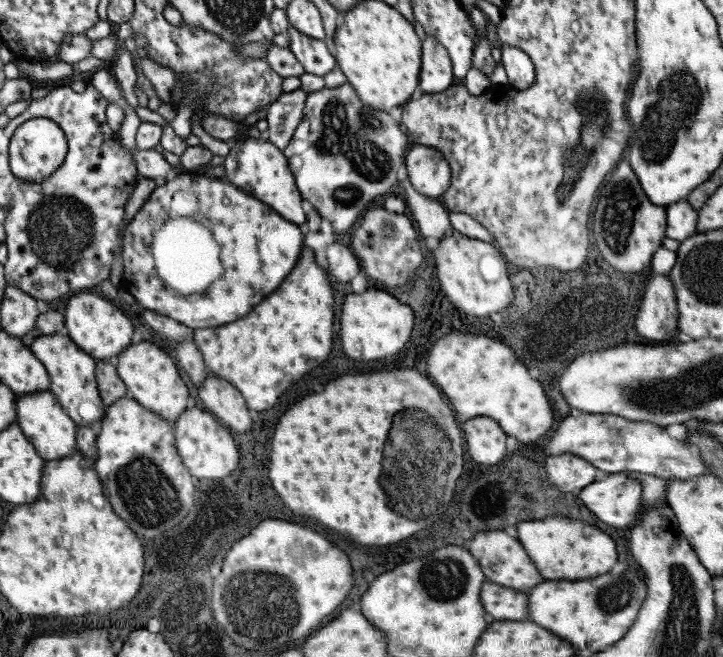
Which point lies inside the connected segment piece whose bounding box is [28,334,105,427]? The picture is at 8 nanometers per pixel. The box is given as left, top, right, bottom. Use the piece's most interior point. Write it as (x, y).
(72, 383)

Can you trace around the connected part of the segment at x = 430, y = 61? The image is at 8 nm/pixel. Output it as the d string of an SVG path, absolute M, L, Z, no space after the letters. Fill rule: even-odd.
M431 35L421 42L421 72L419 88L425 94L435 94L453 85L451 61L446 48Z

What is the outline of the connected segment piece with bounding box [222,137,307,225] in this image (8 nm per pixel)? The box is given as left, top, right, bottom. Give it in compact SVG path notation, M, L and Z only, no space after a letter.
M249 137L244 142L232 143L222 165L227 182L231 182L231 178L233 178L233 184L237 188L243 192L251 192L251 195L271 207L281 218L296 225L306 222L307 208L295 186L287 159L283 156L282 151L277 150L273 144L260 137Z

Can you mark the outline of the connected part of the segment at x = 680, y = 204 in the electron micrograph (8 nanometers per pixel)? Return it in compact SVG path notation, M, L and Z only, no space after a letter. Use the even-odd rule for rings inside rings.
M678 200L664 207L666 227L664 236L681 242L695 235L698 211L686 200Z

